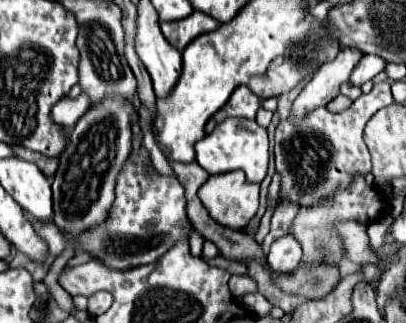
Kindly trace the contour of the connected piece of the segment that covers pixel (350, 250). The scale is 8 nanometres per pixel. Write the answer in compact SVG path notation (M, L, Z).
M345 222L339 226L341 234L345 236L345 259L342 261L339 269L342 279L343 274L353 273L365 265L365 262L379 264L379 256L375 256L369 250L369 236L363 224L359 222Z

